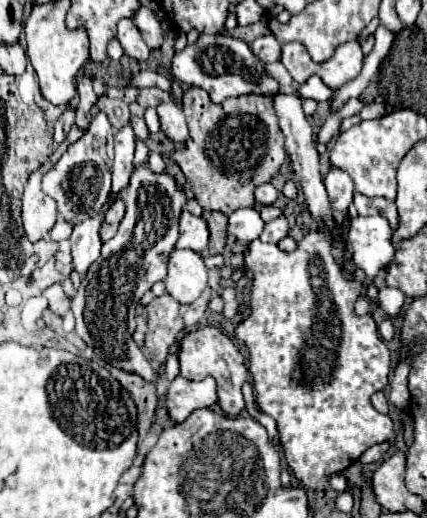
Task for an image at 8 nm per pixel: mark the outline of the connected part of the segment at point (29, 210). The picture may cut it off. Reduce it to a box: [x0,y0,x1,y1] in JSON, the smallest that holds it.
[22,164,56,242]

